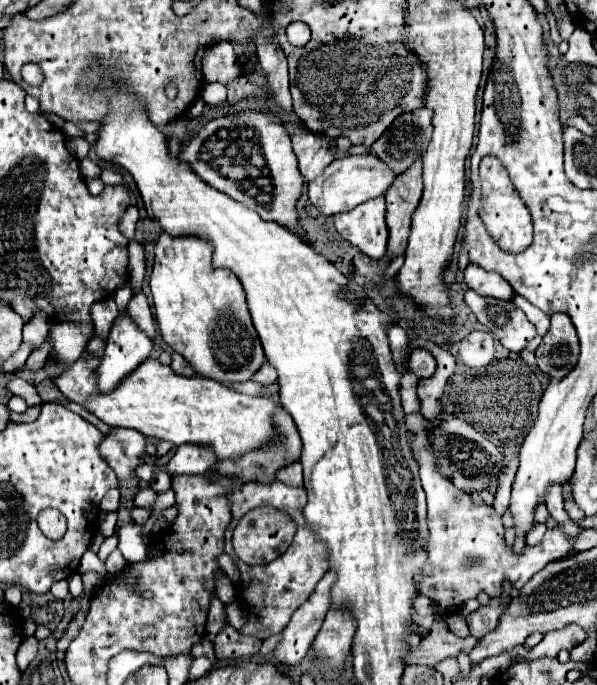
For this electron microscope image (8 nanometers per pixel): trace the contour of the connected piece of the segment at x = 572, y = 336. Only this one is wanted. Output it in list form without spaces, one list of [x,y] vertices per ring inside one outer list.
[[[563,312],[551,316],[551,328],[543,336],[539,348],[535,350],[535,356],[541,372],[553,380],[561,380],[573,370],[573,364],[577,364],[579,356],[579,344],[569,316]]]

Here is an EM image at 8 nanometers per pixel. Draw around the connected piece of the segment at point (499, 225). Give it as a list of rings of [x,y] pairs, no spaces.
[[[485,156],[479,166],[479,176],[481,176],[481,208],[479,208],[479,218],[485,224],[487,232],[491,234],[497,244],[511,254],[523,252],[531,240],[533,240],[533,222],[529,216],[529,210],[517,196],[513,184],[509,184],[509,174],[505,172],[503,164],[497,158]]]

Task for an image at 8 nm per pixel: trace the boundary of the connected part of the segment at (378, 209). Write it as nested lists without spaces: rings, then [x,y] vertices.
[[[373,198],[357,208],[333,216],[335,230],[367,254],[371,260],[381,260],[387,252],[387,224],[385,224],[385,198]]]

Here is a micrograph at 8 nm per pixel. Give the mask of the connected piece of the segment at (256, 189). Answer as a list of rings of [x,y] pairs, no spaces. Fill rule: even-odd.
[[[243,112],[237,116],[225,116],[225,118],[211,120],[185,146],[185,150],[179,154],[179,160],[185,160],[213,188],[225,192],[227,196],[245,204],[247,208],[259,212],[263,220],[275,220],[283,224],[285,228],[295,230],[301,236],[301,232],[297,230],[295,202],[301,196],[301,188],[305,180],[297,168],[297,158],[293,156],[289,134],[283,128],[283,122],[279,118],[271,114],[263,114],[263,112]]]

